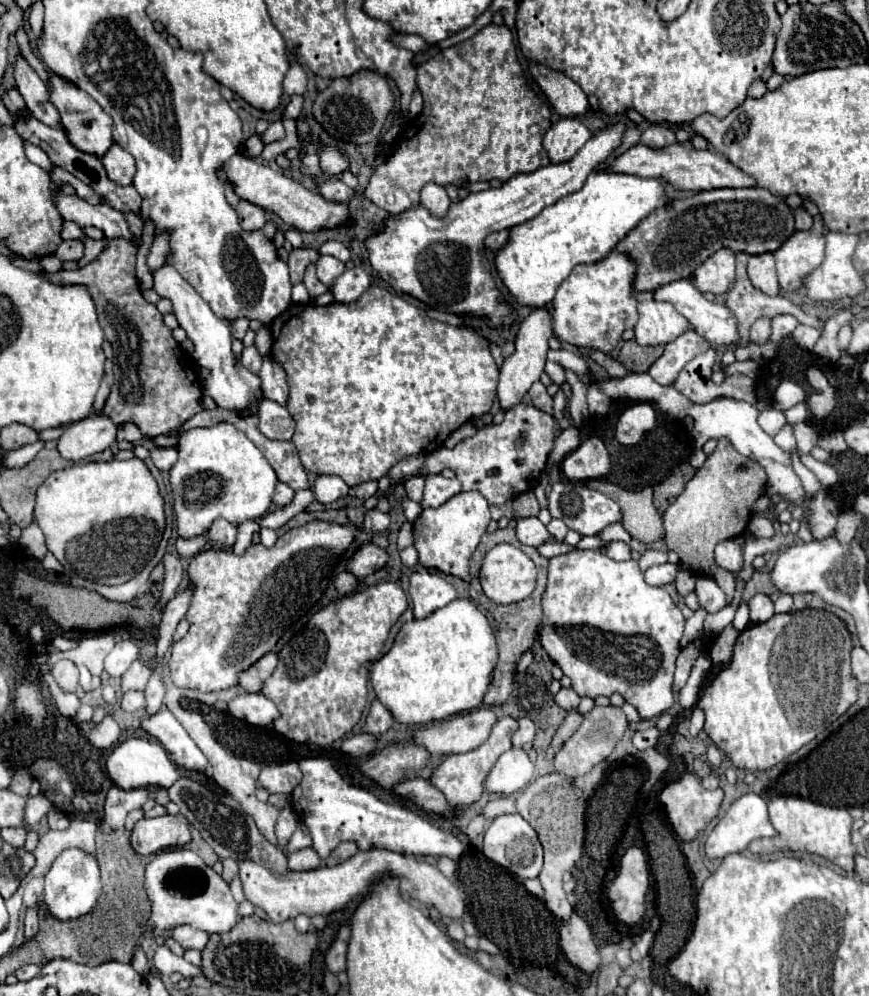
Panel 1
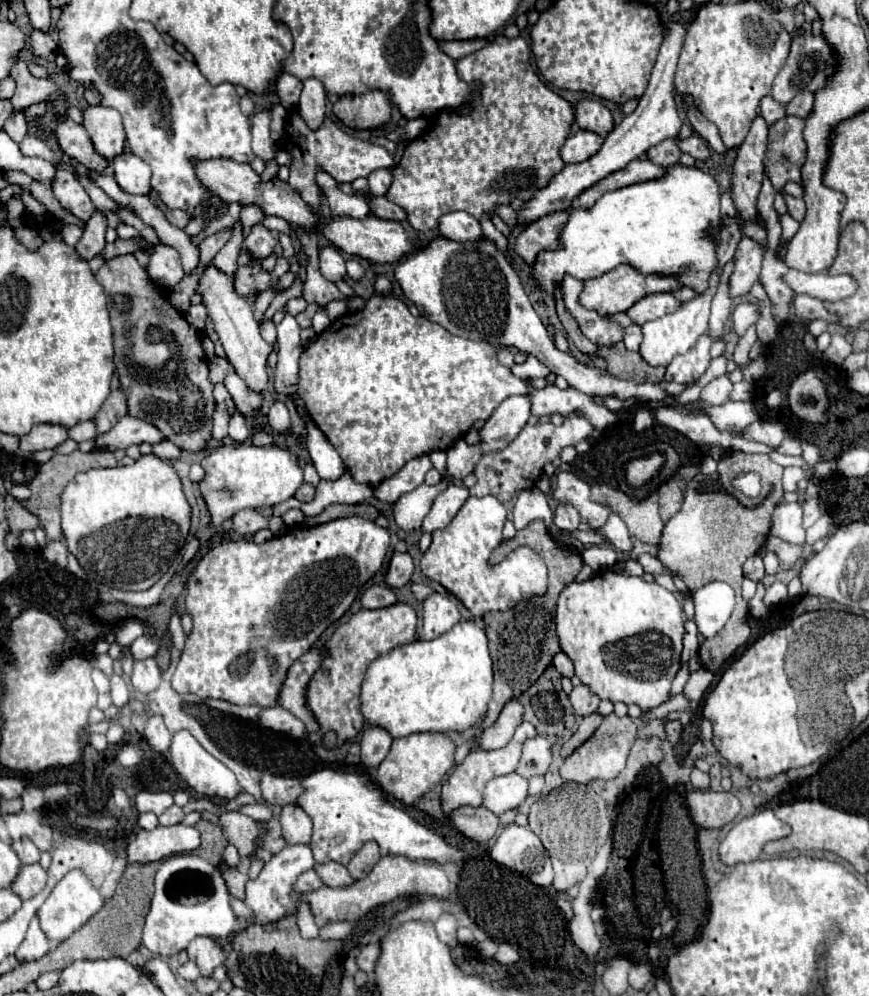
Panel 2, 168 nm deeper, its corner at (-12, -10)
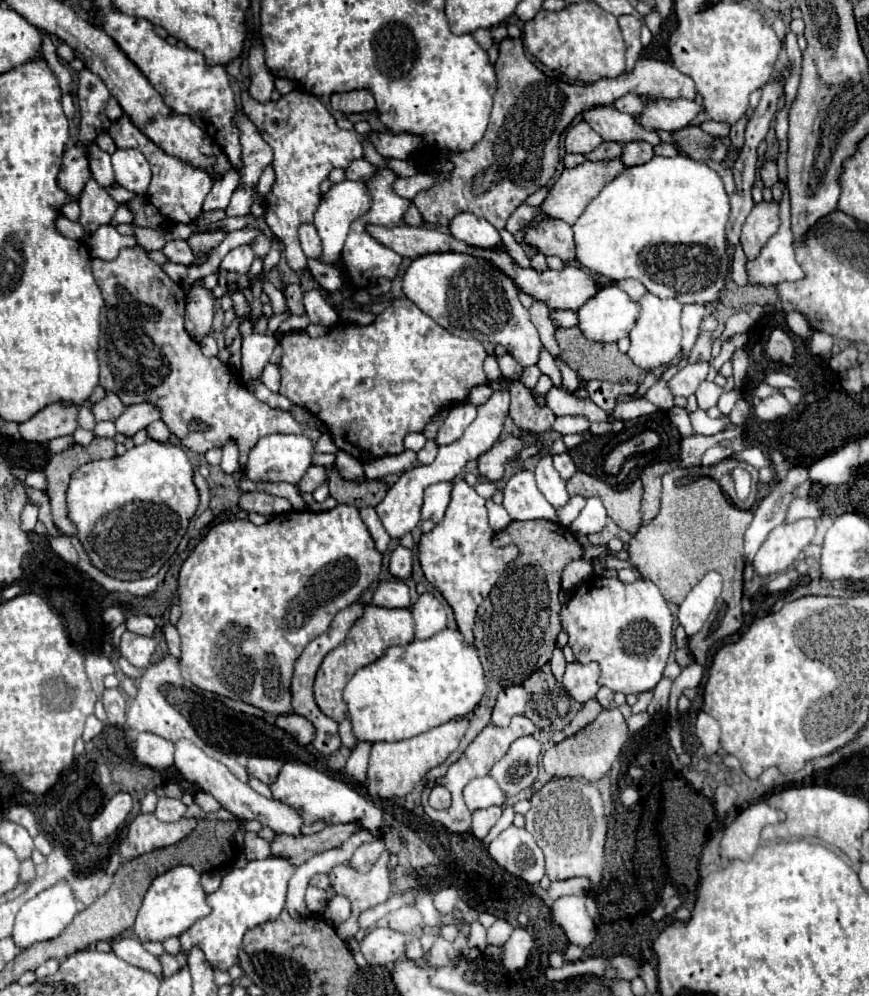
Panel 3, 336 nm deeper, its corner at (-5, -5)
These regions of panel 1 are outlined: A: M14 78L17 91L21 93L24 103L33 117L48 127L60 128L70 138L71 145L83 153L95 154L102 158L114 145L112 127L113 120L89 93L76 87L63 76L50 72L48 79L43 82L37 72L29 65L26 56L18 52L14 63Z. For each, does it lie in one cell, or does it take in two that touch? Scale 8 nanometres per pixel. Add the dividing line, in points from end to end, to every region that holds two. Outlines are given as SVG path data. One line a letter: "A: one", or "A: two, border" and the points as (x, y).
A: two, border (45, 82), (44, 85), (47, 89), (49, 101), (57, 110), (61, 126)

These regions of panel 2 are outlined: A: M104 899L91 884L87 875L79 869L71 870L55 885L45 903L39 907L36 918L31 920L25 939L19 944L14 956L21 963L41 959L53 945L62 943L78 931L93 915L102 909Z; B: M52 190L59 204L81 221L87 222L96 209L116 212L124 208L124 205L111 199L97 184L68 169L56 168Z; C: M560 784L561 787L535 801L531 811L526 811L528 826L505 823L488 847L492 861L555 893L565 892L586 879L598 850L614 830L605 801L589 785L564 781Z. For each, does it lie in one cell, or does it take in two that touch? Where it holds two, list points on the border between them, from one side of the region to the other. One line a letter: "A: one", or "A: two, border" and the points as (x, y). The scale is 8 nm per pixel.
A: two, border (36, 917), (38, 927), (53, 944)
B: two, border (79, 175), (78, 180), (96, 208)
C: two, border (528, 825), (530, 830), (539, 839), (551, 861), (553, 870), (551, 888)

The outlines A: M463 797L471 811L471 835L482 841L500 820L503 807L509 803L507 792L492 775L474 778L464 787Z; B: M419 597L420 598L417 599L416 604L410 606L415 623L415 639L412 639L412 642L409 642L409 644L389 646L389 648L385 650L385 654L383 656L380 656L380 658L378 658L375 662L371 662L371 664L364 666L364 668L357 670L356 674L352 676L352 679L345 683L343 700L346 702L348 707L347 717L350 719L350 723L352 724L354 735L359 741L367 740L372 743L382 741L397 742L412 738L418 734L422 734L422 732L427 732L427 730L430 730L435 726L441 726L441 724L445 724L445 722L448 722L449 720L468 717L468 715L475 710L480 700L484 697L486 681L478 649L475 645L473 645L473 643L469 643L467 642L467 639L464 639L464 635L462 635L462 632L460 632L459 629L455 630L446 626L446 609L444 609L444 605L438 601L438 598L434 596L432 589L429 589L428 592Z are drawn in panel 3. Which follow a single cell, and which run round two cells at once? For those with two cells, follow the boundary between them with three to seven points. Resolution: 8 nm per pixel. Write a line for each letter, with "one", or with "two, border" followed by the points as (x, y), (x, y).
A: two, border (502, 807), (490, 805), (471, 811)
B: two, border (447, 627), (440, 629), (426, 639), (415, 639)

